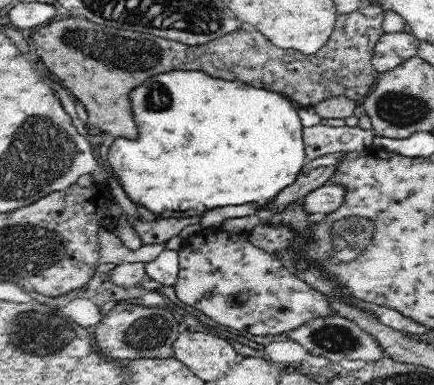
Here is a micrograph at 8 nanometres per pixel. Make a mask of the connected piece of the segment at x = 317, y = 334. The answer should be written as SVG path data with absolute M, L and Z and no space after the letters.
M340 315L333 316L333 318L311 320L309 324L287 333L292 340L302 344L309 353L321 354L332 360L333 363L341 362L341 360L364 360L367 363L387 357L386 352L382 350L377 339L371 333L365 331L355 321Z

